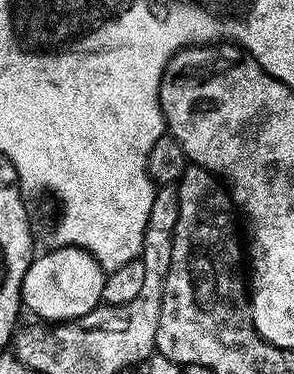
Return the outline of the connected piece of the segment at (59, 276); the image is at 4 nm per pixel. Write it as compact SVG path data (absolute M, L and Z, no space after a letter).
M76 245L56 246L51 249L45 254L43 252L38 254L25 273L25 279L22 280L24 308L39 316L36 318L47 323L74 321L77 318L84 317L89 311L99 308L103 301L104 279L107 273L97 263L96 257L87 249L78 248Z

